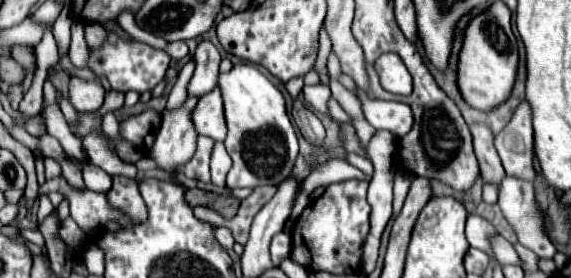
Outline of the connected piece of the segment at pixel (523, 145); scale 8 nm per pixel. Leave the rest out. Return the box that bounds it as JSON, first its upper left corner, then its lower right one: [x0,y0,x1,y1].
[495,100,535,182]

